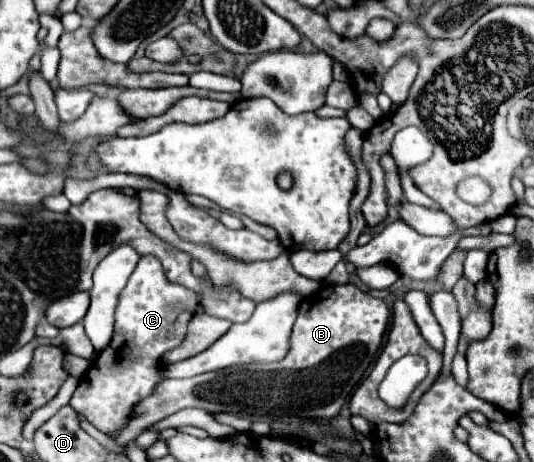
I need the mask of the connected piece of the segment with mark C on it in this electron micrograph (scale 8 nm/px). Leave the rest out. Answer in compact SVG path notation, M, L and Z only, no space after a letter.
M141 256L137 268L133 270L127 286L123 288L123 292L119 296L119 304L115 310L115 332L113 332L111 344L103 352L99 352L95 364L83 374L83 380L75 388L75 392L69 400L69 406L73 410L77 410L79 414L83 414L103 434L111 434L111 436L119 434L129 424L129 420L133 416L133 406L139 404L143 398L151 396L155 386L165 380L161 376L161 370L163 370L161 356L165 352L177 348L185 340L187 324L193 318L197 306L199 306L197 292L187 290L177 284L171 284L165 278L163 266L159 264L159 260L155 256Z

